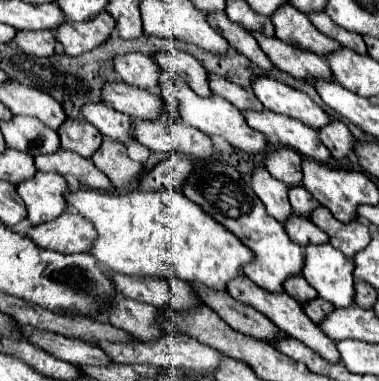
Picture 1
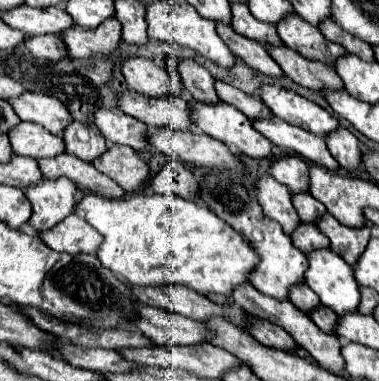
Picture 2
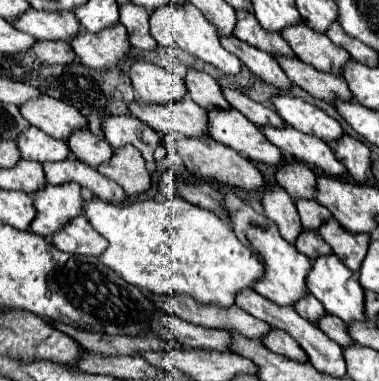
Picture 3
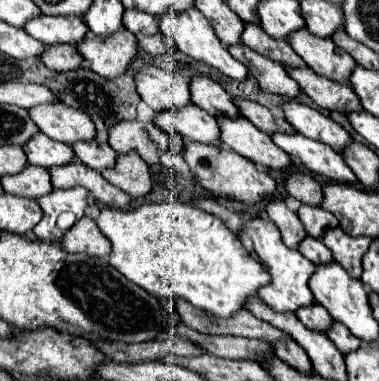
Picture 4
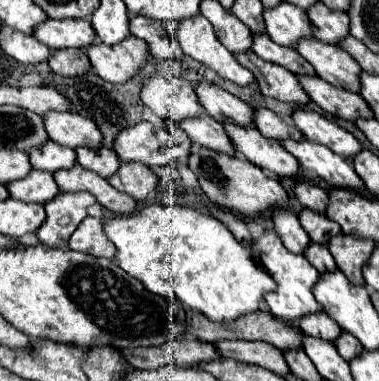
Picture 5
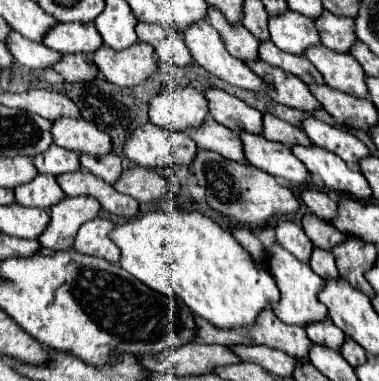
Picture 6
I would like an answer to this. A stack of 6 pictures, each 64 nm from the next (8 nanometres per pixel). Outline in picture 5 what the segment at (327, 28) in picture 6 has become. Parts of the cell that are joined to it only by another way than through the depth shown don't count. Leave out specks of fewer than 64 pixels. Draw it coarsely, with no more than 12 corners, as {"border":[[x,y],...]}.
{"border":[[322,2],[308,12],[314,38],[340,46],[350,34],[346,12]]}

